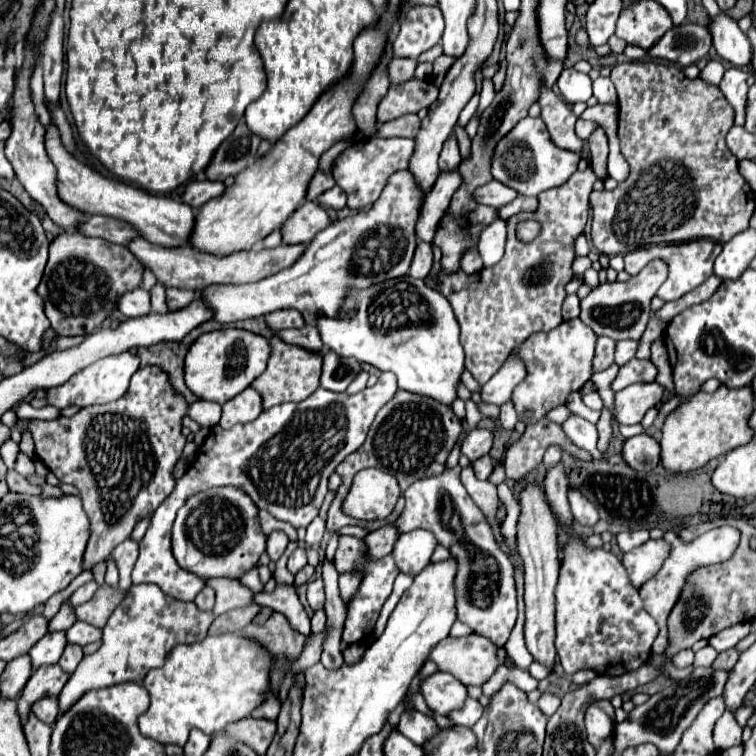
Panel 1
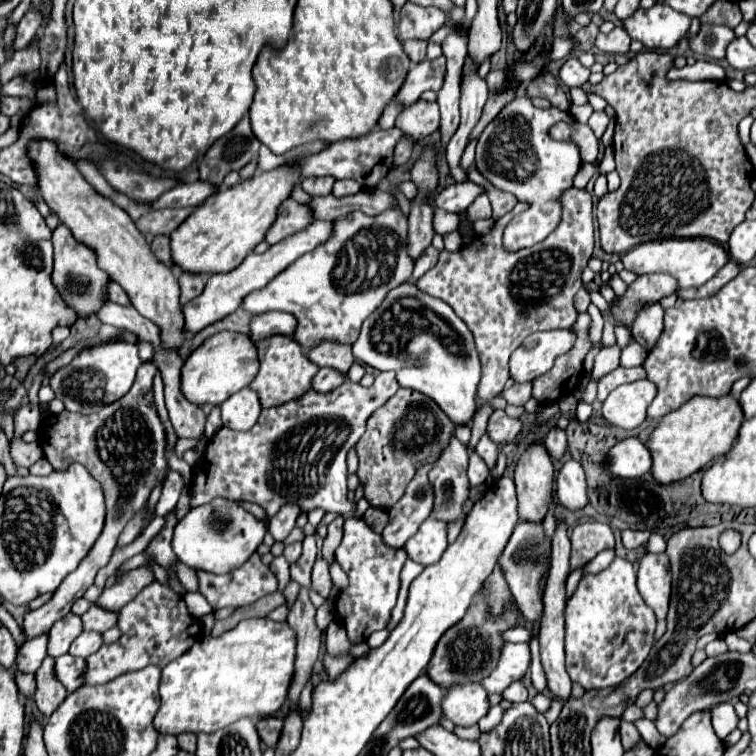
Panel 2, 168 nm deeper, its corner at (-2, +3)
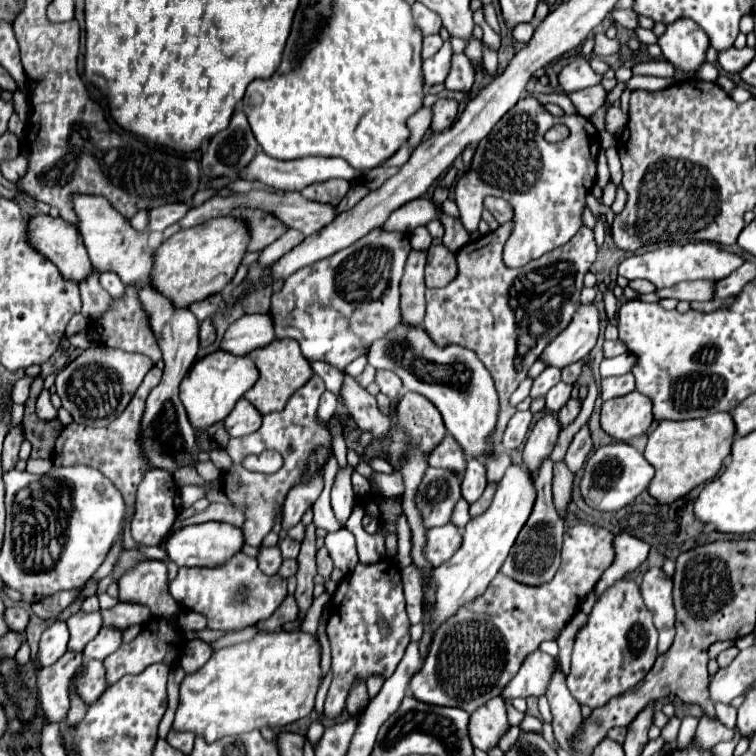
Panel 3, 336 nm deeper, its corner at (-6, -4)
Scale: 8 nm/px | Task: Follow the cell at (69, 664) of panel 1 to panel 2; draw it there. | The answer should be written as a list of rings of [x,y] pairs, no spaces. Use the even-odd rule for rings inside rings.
[[[83,631],[83,633],[71,643],[69,653],[87,659],[87,657],[93,655],[101,645],[103,645],[103,637],[101,637],[101,633],[95,633],[95,631]]]

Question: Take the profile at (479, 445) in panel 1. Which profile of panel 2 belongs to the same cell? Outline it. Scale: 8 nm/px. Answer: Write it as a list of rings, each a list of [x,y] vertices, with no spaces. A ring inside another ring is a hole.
[[[497,409],[489,417],[487,431],[489,431],[489,435],[491,435],[491,439],[495,443],[511,443],[521,433],[521,427],[523,427],[521,425],[521,419],[513,419],[505,411]]]

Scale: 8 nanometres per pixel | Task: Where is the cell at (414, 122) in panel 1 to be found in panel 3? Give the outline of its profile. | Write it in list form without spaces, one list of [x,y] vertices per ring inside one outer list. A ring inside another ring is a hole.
[[[439,98],[433,104],[433,118],[431,118],[431,132],[443,132],[445,128],[449,128],[457,116],[457,102],[455,100],[447,100],[447,98]]]

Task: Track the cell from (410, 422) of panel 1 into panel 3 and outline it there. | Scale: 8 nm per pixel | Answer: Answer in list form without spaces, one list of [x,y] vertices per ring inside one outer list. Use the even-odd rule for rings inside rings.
[[[405,392],[401,396],[401,400],[397,402],[393,414],[389,416],[391,420],[391,430],[389,430],[389,436],[387,436],[387,442],[381,442],[379,438],[371,440],[371,444],[363,450],[363,460],[369,464],[373,458],[381,458],[381,460],[387,460],[395,472],[401,470],[403,462],[405,462],[405,456],[411,448],[419,450],[425,458],[429,458],[431,450],[435,446],[439,446],[439,442],[445,438],[447,430],[443,426],[443,418],[439,418],[439,410],[435,410],[435,406],[431,406],[431,402],[427,402],[427,398],[415,394],[415,392]]]

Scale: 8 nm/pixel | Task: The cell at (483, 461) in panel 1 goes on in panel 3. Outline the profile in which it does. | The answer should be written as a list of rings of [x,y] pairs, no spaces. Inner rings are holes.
[[[471,458],[469,464],[467,464],[467,470],[465,470],[465,474],[463,474],[463,482],[461,482],[463,498],[465,498],[469,504],[473,504],[475,500],[481,498],[485,486],[487,486],[485,466],[483,466],[483,462],[479,462],[477,458]]]

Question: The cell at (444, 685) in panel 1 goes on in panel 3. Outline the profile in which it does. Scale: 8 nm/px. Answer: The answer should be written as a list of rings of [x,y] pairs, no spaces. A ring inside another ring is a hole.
[[[501,696],[491,698],[491,702],[485,702],[479,710],[475,710],[469,718],[469,738],[471,744],[479,750],[489,750],[497,746],[497,740],[507,730],[507,714],[505,714],[505,702]]]

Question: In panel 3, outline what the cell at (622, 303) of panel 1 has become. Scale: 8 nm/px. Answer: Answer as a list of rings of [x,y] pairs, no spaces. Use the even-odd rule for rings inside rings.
[[[707,280],[695,282],[679,282],[671,288],[657,288],[655,294],[659,298],[675,298],[675,300],[711,300],[713,298],[713,284]]]

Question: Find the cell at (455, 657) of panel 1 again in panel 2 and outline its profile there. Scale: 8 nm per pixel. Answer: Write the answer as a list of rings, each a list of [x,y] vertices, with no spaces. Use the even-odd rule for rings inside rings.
[[[507,643],[499,657],[499,667],[483,679],[483,687],[489,693],[503,693],[511,683],[521,681],[531,665],[531,651],[527,643]]]

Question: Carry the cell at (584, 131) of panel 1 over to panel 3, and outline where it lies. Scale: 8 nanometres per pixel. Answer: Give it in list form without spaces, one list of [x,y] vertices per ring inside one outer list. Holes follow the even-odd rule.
[[[611,106],[609,112],[607,112],[607,118],[605,118],[605,128],[609,134],[615,134],[623,124],[625,124],[625,114],[617,108],[617,106]]]

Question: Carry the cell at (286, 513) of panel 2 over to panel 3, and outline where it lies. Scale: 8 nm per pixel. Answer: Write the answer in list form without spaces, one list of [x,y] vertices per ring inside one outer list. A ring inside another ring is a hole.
[[[317,474],[303,486],[293,486],[285,498],[283,504],[283,516],[281,516],[281,528],[289,530],[295,524],[301,522],[303,514],[313,506],[313,502],[319,498],[323,490],[323,476]]]

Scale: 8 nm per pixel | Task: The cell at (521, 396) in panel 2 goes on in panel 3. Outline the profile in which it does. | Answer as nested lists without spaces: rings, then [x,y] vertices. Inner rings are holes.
[[[545,368],[535,380],[533,380],[533,386],[531,386],[531,400],[537,400],[537,398],[543,398],[557,382],[561,380],[561,372],[559,368]]]

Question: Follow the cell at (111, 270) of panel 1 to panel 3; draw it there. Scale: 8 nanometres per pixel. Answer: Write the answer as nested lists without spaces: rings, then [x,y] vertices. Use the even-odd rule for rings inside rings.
[[[39,214],[39,216],[31,218],[31,222],[29,222],[29,242],[41,254],[47,254],[47,258],[59,268],[63,278],[73,280],[73,282],[83,282],[85,278],[89,278],[89,274],[93,274],[91,260],[87,256],[87,250],[81,242],[81,234],[75,228],[75,224],[65,222],[63,218],[51,218],[51,216]]]

